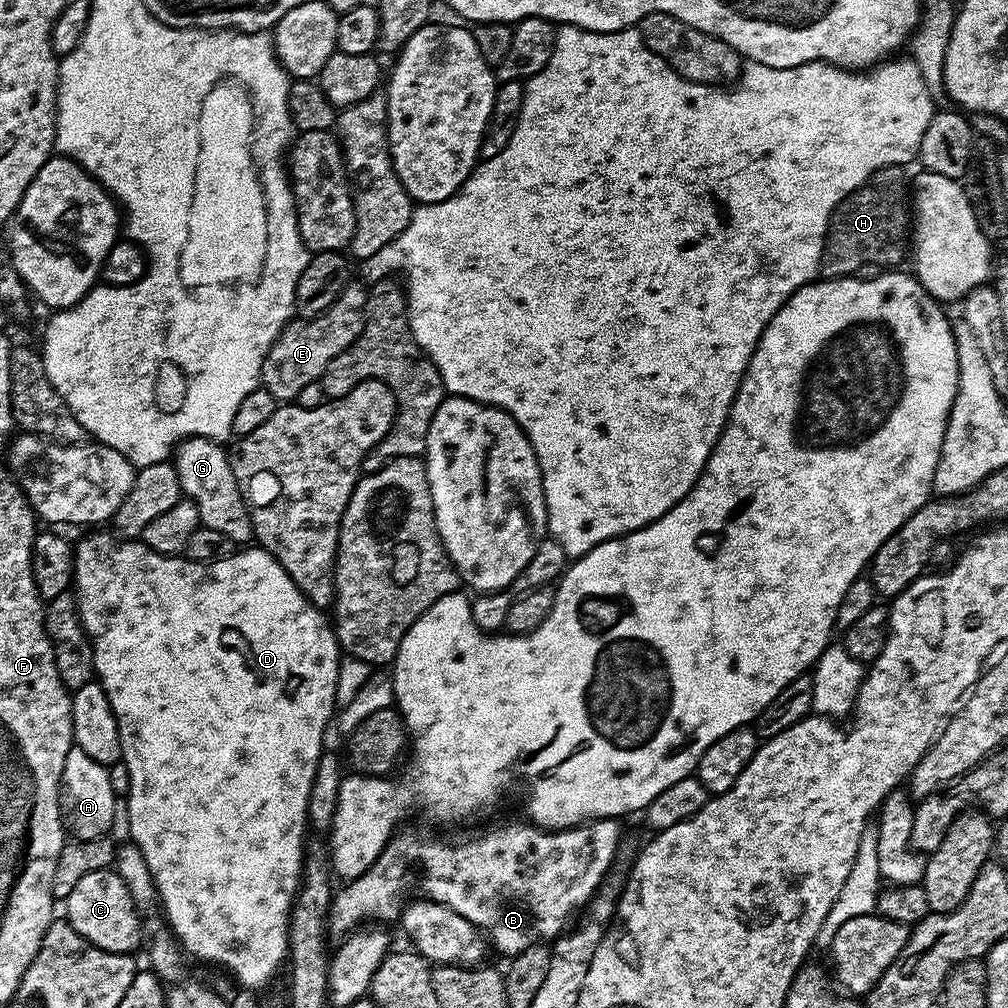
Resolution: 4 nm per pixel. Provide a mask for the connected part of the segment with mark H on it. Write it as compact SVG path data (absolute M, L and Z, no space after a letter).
M900 166L880 168L860 188L856 188L832 214L828 222L828 233L824 236L824 249L820 259L820 276L824 278L848 278L859 273L862 266L876 265L877 269L888 270L900 266L904 251L910 248L910 180L904 177L905 169Z

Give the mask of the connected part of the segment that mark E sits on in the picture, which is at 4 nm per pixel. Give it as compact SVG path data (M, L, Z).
M349 282L334 306L330 306L330 310L309 320L296 318L288 323L280 331L280 337L272 343L262 362L260 384L263 388L277 402L292 402L304 387L317 383L329 362L338 358L338 354L346 351L359 338L360 331L364 328L367 301L368 288Z

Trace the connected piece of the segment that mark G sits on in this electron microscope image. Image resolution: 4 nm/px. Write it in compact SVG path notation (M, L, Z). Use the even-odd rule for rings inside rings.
M192 436L188 440L180 441L174 452L180 491L198 506L203 527L226 534L226 538L230 538L237 546L248 546L254 540L252 519L244 495L230 470L228 452L220 448L223 447L217 441L201 436Z

